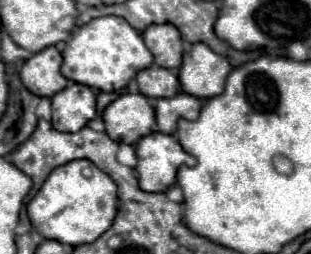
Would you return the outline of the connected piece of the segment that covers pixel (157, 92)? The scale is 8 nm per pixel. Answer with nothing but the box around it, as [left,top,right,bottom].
[136,64,180,98]

